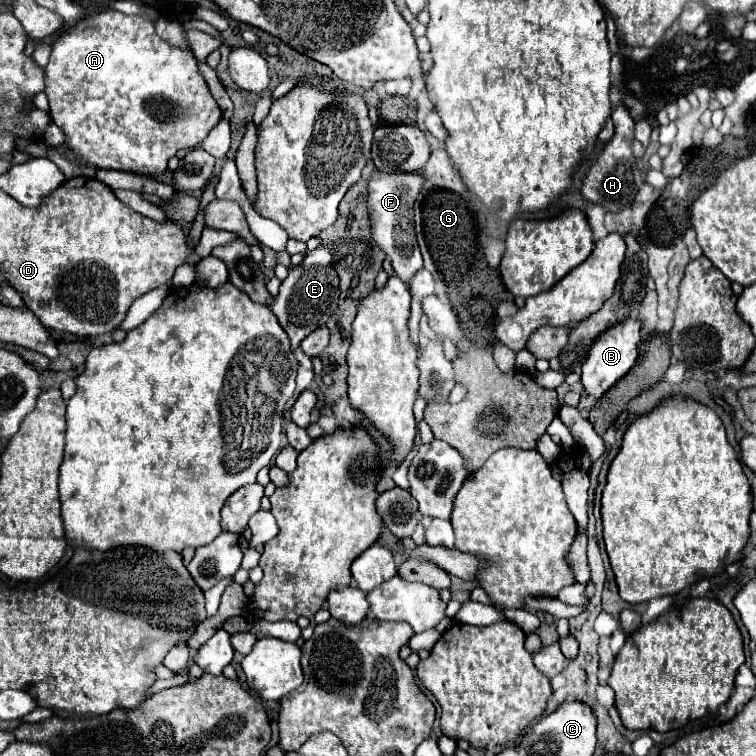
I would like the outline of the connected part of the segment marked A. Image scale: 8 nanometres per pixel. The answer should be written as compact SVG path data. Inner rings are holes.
M109 9L83 17L51 43L51 57L45 71L45 95L49 99L51 121L65 133L69 151L95 169L159 177L179 149L199 147L209 131L223 119L193 53L163 41L155 33L155 23L141 15L125 15ZM177 109L183 111L179 119L175 119Z

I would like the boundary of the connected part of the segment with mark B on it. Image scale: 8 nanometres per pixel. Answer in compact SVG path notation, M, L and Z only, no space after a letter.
M629 315L629 319L623 319L623 323L609 327L603 335L599 335L599 339L595 339L591 351L587 353L587 359L583 361L583 375L581 375L581 383L589 395L595 395L595 399L599 399L611 385L615 385L633 367L637 359L637 345L641 341L639 329L641 329L641 319L637 315Z

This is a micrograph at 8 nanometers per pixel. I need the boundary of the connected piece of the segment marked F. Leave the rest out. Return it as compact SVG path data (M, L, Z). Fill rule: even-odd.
M377 171L367 187L367 209L371 221L371 235L375 243L385 251L389 257L397 277L401 281L409 281L421 267L421 251L415 239L415 225L413 225L413 203L425 183L423 173L381 173Z

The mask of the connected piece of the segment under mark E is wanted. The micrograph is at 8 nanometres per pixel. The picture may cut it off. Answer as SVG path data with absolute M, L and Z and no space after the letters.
M317 247L315 251L305 255L301 265L289 267L289 275L281 283L279 295L275 297L271 311L277 315L281 327L285 329L293 351L311 331L327 323L327 319L337 311L337 299L339 299L339 277L331 265L329 249Z

